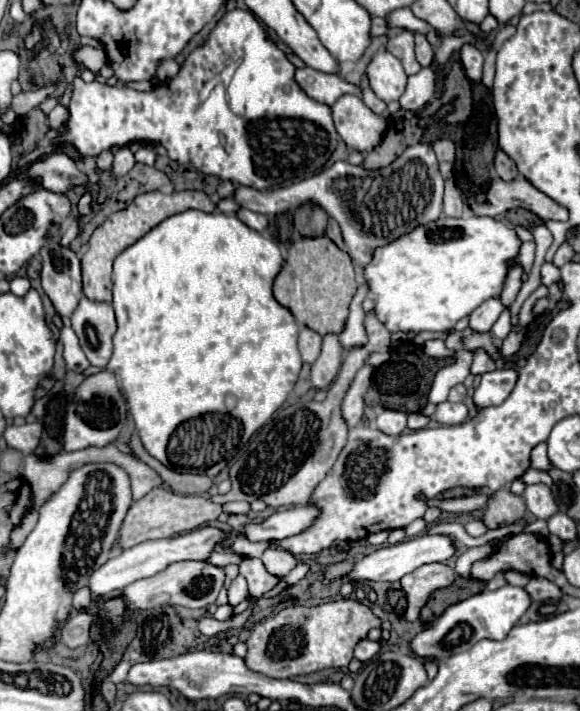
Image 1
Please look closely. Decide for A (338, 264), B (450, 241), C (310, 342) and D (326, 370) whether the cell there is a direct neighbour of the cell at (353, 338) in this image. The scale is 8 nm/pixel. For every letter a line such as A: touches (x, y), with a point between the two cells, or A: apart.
A: touches (349, 308)
B: touches (367, 287)
C: apart
D: touches (340, 343)

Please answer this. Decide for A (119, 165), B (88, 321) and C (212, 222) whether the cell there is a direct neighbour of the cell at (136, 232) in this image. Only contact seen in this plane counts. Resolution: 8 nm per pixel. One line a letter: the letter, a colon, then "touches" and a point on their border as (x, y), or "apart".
A: apart
B: touches (95, 300)
C: touches (144, 235)

